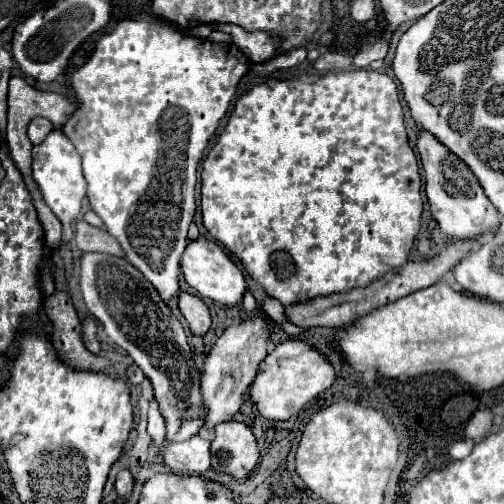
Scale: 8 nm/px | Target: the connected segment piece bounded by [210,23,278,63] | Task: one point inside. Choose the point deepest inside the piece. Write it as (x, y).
(258, 47)

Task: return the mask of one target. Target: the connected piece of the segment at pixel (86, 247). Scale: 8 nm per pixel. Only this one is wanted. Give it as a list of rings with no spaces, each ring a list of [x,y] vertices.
[[[78,221],[76,225],[76,245],[80,251],[96,251],[96,253],[108,253],[114,257],[124,257],[124,251],[108,231],[88,225],[86,221]]]

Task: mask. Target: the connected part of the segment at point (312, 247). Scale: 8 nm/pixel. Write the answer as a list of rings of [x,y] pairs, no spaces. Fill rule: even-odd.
[[[356,69],[324,75],[302,75],[296,79],[268,79],[236,101],[236,107],[230,113],[226,127],[220,131],[216,145],[210,149],[202,163],[202,217],[210,237],[228,247],[240,259],[242,267],[248,267],[250,277],[256,279],[270,297],[278,299],[282,305],[292,305],[320,295],[366,287],[390,269],[404,265],[420,231],[420,185],[422,183],[418,175],[418,161],[408,145],[408,135],[402,121],[402,107],[398,101],[398,89],[388,75]],[[382,237],[386,239],[386,245],[390,249],[382,249]]]

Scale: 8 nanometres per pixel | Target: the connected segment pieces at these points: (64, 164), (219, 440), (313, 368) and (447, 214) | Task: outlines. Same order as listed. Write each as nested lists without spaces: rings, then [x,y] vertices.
[[[60,129],[52,131],[42,143],[34,145],[34,149],[32,149],[32,173],[34,173],[34,179],[38,183],[38,189],[46,201],[46,205],[62,221],[62,227],[64,227],[62,245],[66,247],[74,235],[70,229],[70,223],[78,217],[80,207],[82,207],[82,199],[86,197],[86,181],[82,175],[80,155],[76,153],[74,145],[68,141],[68,137]]]
[[[226,421],[214,427],[216,437],[210,445],[212,471],[238,483],[250,479],[258,465],[260,451],[252,431],[238,421]]]
[[[286,341],[280,343],[266,359],[258,365],[258,373],[250,383],[250,401],[258,409],[258,413],[270,421],[286,421],[294,413],[300,411],[308,401],[312,401],[318,393],[326,391],[334,381],[332,365],[318,355],[318,351],[310,349],[302,341]]]
[[[424,129],[418,131],[416,147],[426,177],[426,187],[424,187],[426,199],[432,217],[438,221],[438,227],[450,239],[476,239],[486,233],[492,233],[500,223],[500,215],[496,207],[486,199],[480,181],[468,169],[468,165],[460,157],[452,155],[452,151],[448,151],[434,135],[430,135]]]

